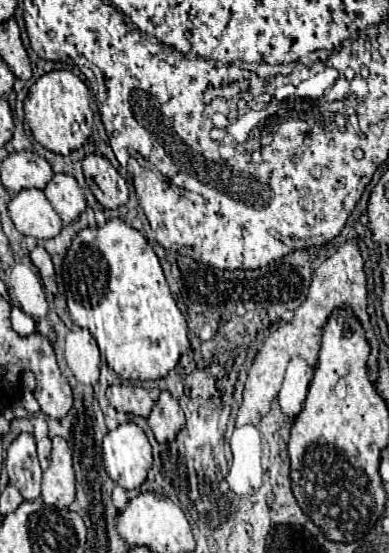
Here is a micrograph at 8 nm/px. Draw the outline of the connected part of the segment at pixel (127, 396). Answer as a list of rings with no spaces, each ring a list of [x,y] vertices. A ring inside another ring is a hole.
[[[113,384],[108,387],[106,395],[111,406],[121,412],[139,414],[139,416],[147,418],[153,408],[153,400],[149,398],[149,392],[141,386]]]

